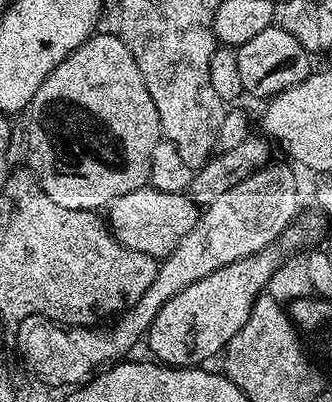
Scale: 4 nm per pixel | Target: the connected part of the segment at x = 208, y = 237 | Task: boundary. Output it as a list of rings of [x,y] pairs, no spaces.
[[[268,162],[237,186],[217,194],[213,202],[200,211],[199,222],[181,238],[181,242],[168,256],[162,257],[153,286],[141,294],[141,298],[132,308],[124,308],[119,320],[112,328],[103,326],[68,326],[46,316],[31,315],[23,320],[22,327],[16,332],[17,344],[26,364],[36,373],[38,379],[60,386],[78,386],[96,370],[122,361],[135,343],[142,341],[153,318],[185,286],[201,282],[213,270],[229,266],[238,260],[249,258],[253,254],[269,248],[282,237],[300,215],[299,194],[301,187],[294,182],[294,170],[290,163],[275,164]]]

